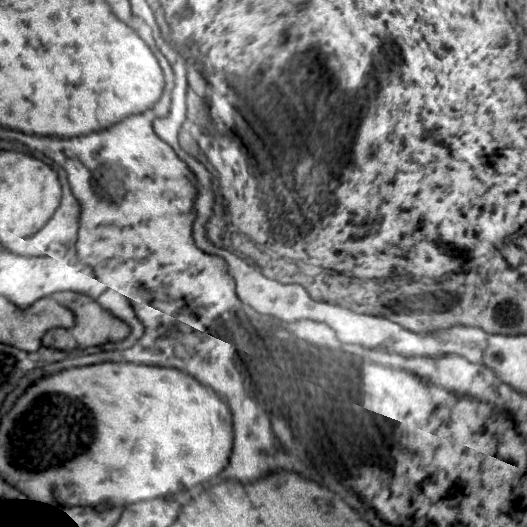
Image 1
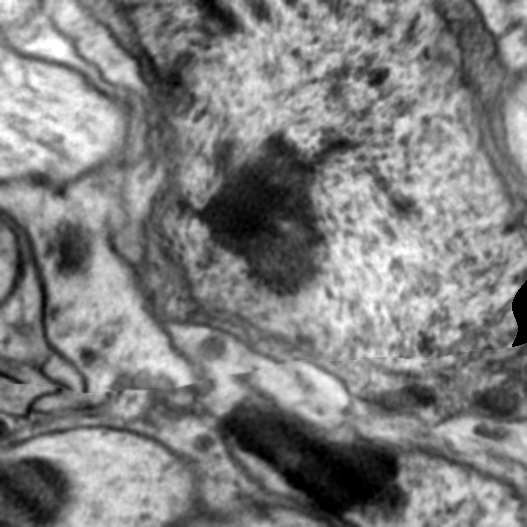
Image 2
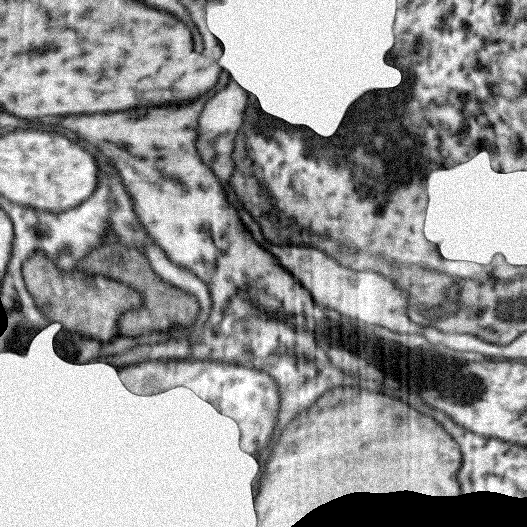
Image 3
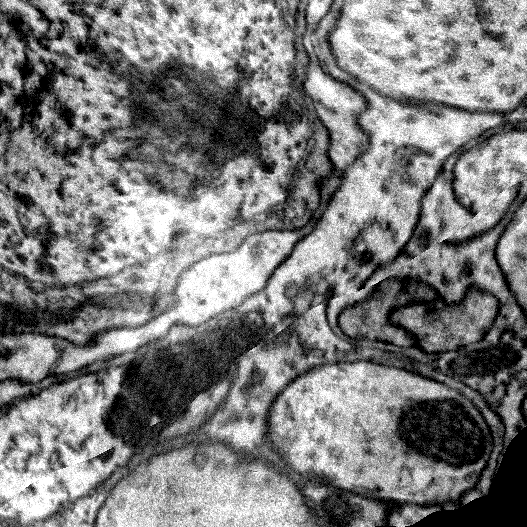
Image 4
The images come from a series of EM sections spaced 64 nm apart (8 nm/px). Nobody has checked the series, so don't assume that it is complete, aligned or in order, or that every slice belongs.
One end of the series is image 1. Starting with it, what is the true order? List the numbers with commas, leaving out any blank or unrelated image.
1, 2, 4, 3

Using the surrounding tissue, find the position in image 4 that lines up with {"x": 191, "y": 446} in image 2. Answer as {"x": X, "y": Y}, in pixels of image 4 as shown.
{"x": 263, "y": 381}

